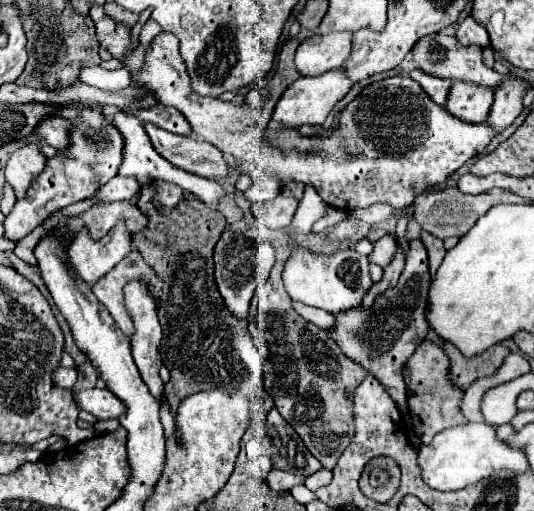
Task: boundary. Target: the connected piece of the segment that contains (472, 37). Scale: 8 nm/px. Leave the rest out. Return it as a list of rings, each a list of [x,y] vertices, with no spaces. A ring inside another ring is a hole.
[[[467,16],[461,24],[457,24],[455,38],[457,38],[461,44],[465,44],[465,46],[471,46],[471,44],[487,46],[487,44],[489,44],[489,34],[487,34],[487,30],[483,28],[483,24],[479,26],[479,22],[473,20],[471,16]]]

